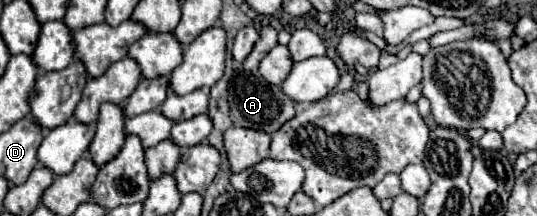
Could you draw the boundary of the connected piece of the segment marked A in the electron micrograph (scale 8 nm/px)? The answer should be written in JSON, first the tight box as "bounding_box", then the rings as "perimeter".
{"bounding_box":[228,26,296,134],"perimeter":[[[264,26],[260,30],[260,40],[254,44],[252,52],[248,54],[248,58],[244,60],[242,68],[238,72],[234,72],[230,84],[228,84],[228,102],[230,102],[230,110],[232,110],[232,122],[234,126],[250,126],[254,130],[266,130],[268,134],[276,132],[284,122],[288,122],[290,118],[294,118],[296,110],[294,110],[294,102],[280,90],[280,86],[268,84],[260,72],[258,72],[258,64],[260,60],[278,44],[278,32],[272,26]]]}

